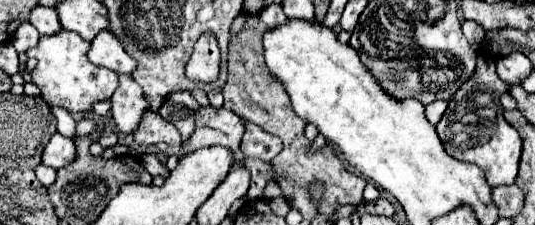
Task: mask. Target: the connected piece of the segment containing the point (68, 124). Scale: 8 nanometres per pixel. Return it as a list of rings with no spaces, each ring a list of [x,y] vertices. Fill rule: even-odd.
[[[50,106],[50,109],[55,117],[58,116],[56,117],[57,131],[65,137],[73,139],[76,136],[76,123],[70,113],[66,109],[62,109],[62,107]],[[59,108],[61,109],[61,115]]]

